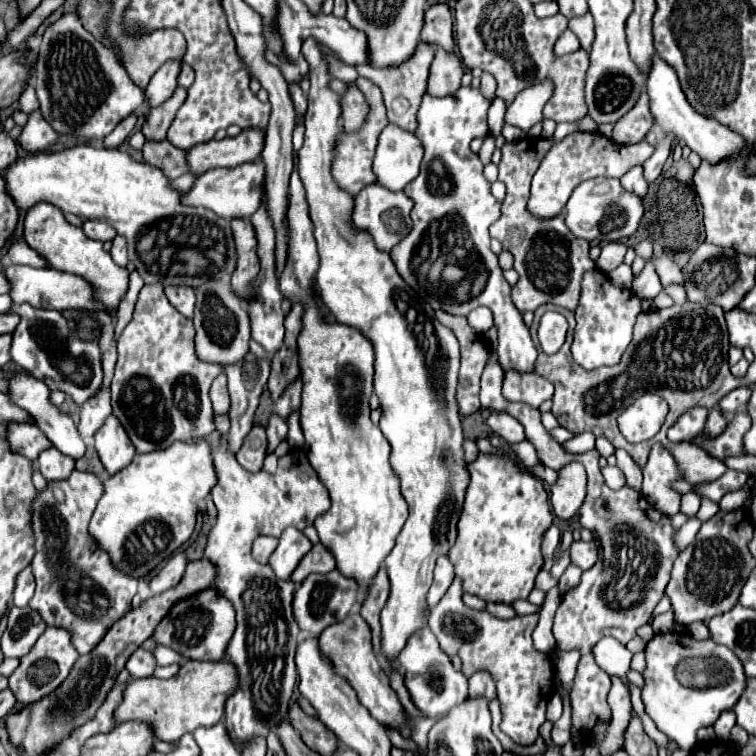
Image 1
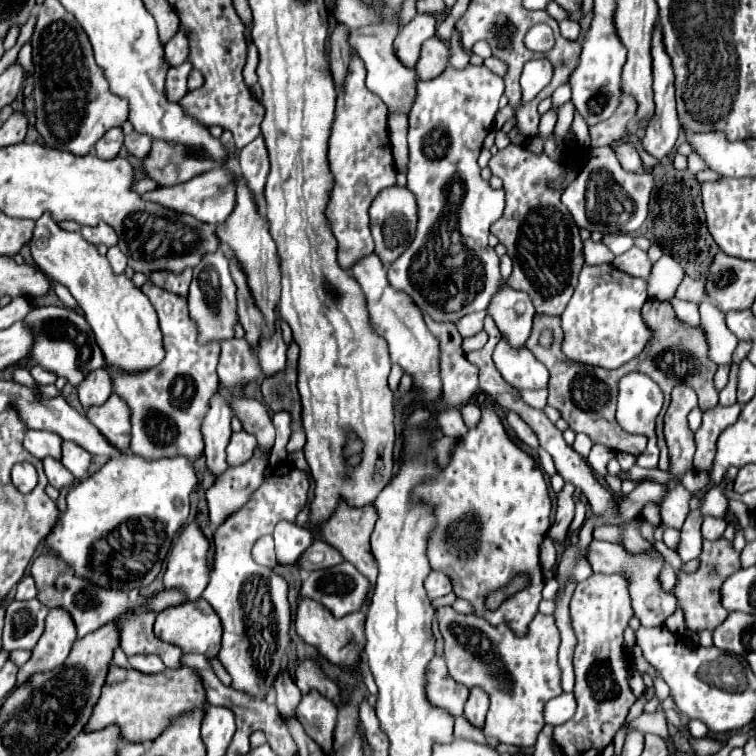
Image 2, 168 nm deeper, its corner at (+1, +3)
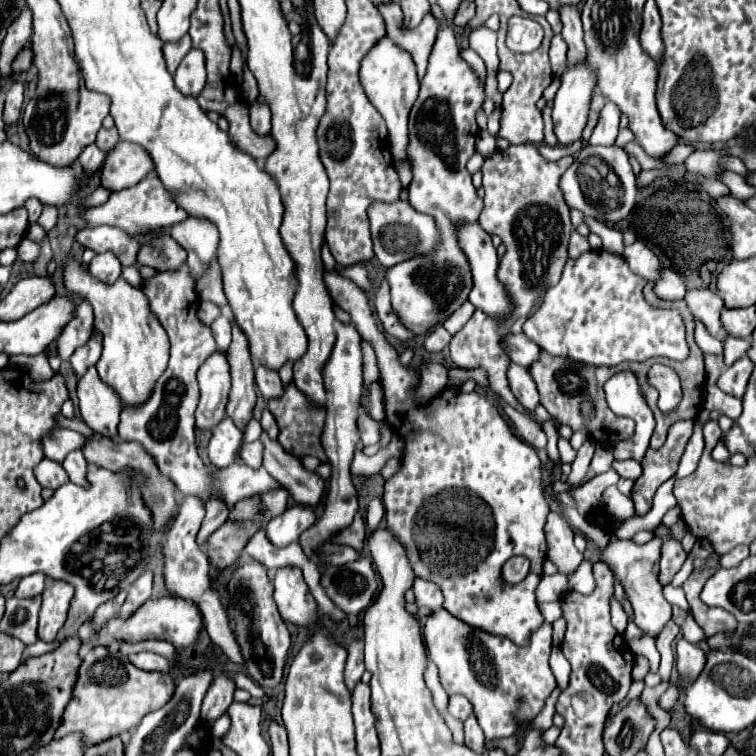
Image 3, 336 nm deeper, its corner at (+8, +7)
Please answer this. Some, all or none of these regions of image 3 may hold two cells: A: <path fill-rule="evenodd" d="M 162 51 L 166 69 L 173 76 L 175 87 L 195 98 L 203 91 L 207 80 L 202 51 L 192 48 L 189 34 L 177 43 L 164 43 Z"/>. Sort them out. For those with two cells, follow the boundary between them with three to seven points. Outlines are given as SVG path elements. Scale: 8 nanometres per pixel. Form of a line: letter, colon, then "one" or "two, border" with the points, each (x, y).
A: two, border (191, 47), (176, 67), (173, 75)

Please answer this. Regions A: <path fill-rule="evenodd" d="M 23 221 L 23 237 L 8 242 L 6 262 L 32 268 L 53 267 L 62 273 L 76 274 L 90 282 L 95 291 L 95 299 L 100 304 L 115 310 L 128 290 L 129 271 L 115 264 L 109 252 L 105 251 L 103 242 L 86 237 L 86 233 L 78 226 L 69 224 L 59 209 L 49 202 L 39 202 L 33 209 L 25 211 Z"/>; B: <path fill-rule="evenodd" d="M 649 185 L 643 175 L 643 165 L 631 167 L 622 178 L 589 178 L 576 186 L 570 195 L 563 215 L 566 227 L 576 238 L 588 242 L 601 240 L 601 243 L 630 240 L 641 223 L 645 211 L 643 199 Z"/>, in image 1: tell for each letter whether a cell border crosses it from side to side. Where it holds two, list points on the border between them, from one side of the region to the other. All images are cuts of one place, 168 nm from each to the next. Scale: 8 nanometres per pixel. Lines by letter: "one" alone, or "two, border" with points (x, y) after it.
A: two, border (23, 237), (37, 251), (51, 266)
B: two, border (619, 179), (620, 184), (626, 190), (635, 193), (642, 199)

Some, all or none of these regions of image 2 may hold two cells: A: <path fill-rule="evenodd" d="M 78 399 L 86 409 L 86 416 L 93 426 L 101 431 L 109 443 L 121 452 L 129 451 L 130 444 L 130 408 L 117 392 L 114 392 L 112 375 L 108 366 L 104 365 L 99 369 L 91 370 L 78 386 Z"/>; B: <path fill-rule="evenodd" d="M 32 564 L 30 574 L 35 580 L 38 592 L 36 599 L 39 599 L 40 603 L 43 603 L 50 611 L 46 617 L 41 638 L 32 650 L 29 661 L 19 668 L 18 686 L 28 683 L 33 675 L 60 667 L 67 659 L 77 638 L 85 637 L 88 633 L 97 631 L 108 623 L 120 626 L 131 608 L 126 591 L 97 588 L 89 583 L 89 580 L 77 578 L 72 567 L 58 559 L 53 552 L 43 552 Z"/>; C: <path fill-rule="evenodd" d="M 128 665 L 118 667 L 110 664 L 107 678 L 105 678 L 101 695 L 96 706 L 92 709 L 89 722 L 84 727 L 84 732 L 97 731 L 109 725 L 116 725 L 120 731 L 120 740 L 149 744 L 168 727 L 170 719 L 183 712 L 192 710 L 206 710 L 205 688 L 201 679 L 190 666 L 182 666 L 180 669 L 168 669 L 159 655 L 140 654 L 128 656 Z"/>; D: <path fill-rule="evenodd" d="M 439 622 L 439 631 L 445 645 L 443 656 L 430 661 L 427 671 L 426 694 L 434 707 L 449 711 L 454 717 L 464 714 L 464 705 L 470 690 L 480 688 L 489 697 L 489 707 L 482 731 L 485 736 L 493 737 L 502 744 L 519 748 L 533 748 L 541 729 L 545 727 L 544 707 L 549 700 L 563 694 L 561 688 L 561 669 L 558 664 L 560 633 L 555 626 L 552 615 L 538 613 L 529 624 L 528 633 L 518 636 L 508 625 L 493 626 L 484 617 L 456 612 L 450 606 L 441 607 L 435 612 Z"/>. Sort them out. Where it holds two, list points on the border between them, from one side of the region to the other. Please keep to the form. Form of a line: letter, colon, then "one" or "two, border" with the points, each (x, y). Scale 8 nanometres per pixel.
A: two, border (114, 393), (100, 405), (91, 405), (86, 409)
B: two, border (50, 610), (53, 607), (65, 609), (73, 621), (78, 637)
C: two, border (129, 666), (145, 673), (160, 672), (165, 667)
D: two, border (442, 656), (448, 674), (455, 681), (464, 684), (470, 689)

